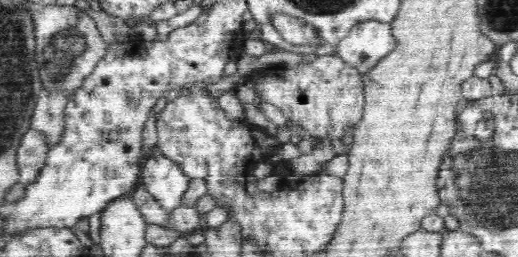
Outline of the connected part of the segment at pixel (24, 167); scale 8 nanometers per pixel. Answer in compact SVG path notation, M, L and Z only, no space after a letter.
M30 129L16 149L16 164L18 164L18 181L28 185L36 181L40 169L46 163L49 145L45 136Z

